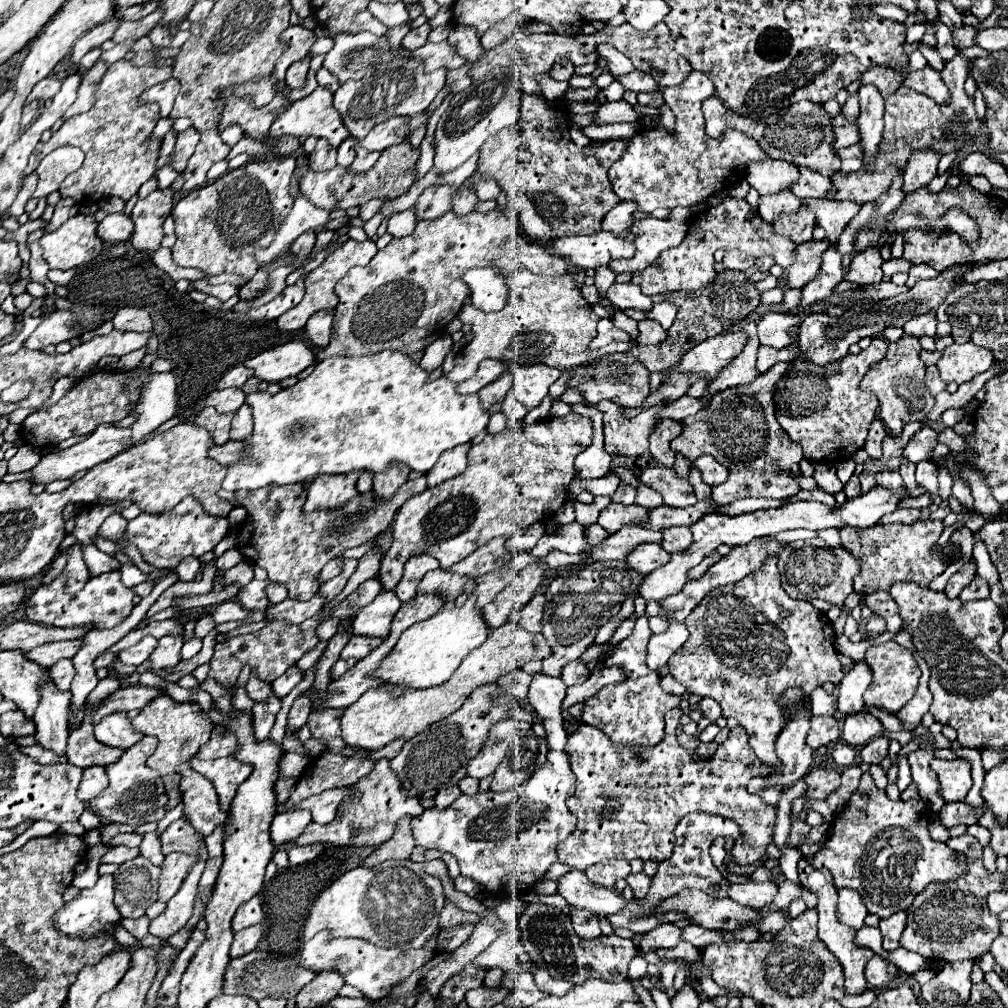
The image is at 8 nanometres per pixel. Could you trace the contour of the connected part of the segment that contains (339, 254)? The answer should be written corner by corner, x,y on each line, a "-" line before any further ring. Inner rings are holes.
348,239
344,245
340,245
338,249
334,249
334,251
324,259
324,263
322,263
318,269
310,271
310,273
304,277
306,295
304,295
303,300
294,307
295,317
292,317
290,312
284,313
277,319
278,328
284,329
284,331
298,331
298,329
302,329
302,327
306,325
306,321
308,321
314,313
318,313
318,311
332,311
332,309
336,307
336,303
338,303
338,299
336,299
336,295
334,295
334,285
342,279
344,273
348,273
348,269
352,269
352,267
356,267
356,265
368,265
370,259
372,259
376,253
378,253
376,243
370,241
370,239
366,239
366,241
362,241
362,243

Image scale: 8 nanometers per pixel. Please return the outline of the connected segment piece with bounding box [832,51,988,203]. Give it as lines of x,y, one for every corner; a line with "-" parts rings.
958,51
942,71
942,81
950,91
950,99
946,103
936,103
932,97
918,93
906,85
902,85
896,93
892,93
886,99
884,135
880,143
880,155
876,157
872,171
856,171
846,177
834,175
832,183
838,187
836,199
868,203
882,197
890,189
892,181
904,173
910,155
920,149
932,149
940,155
946,155
956,149
964,153
974,145
976,151
986,151
984,147
988,143
988,137
982,137
986,135
986,121
978,119
974,109
974,99
964,91
966,77
968,77
968,57

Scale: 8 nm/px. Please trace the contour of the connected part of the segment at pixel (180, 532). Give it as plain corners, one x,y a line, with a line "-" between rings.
188,497
180,501
172,511
160,513
160,515
148,515
142,513
136,519
128,523
128,541
136,543
140,553
144,555
146,563
152,563
154,567
174,569
182,557
194,555
200,557
206,551
212,551
228,533
230,525
224,517
212,517
206,515
194,497

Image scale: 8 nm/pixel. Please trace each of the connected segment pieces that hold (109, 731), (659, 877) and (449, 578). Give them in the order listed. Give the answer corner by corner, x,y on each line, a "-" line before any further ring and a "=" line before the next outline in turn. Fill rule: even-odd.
112,713
104,717
100,723
94,725
94,735
100,743
108,747
118,747
118,749
128,749
142,739
140,733
132,731
132,725
126,719
126,713
=
690,813
678,823
674,835
676,835
676,845
674,845
672,857
658,863
656,875
650,877
652,883
650,883
648,895
644,899
636,899
636,903
642,903
642,905
646,903
650,907
656,907
664,899
668,899
672,895
678,895
682,889
700,889
706,895
710,895
712,899
728,897
728,889
732,887
732,883
712,863
712,857
710,857
708,849
710,849
710,845
716,837
738,839
742,835
738,823
732,823
730,819
708,815
708,813
=
434,569
424,575
424,579
418,585
418,593
428,591
440,591
442,595
448,595
448,601
454,603
454,599
464,591
464,585
468,583
466,575
458,575
444,569

